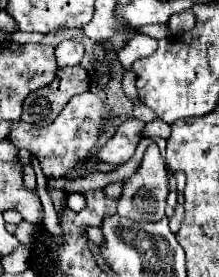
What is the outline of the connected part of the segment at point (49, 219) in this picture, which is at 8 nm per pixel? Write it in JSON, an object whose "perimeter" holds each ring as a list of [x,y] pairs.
{"perimeter":[[[31,156],[31,162],[33,164],[33,169],[36,174],[36,191],[41,200],[41,204],[44,210],[44,218],[42,221],[42,225],[44,229],[54,235],[63,236],[63,230],[59,224],[58,214],[53,205],[50,195],[46,190],[46,182],[47,178],[43,174],[41,167],[39,166],[38,160],[35,156]]]}

